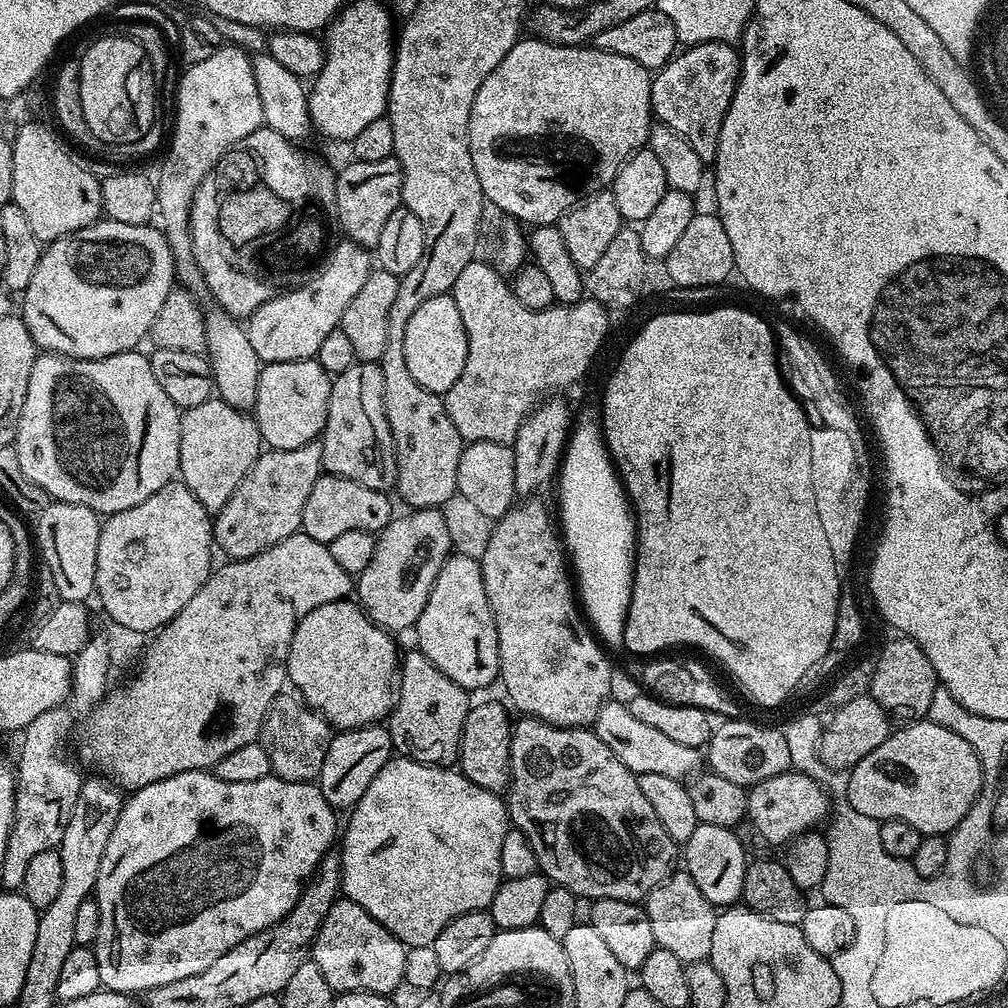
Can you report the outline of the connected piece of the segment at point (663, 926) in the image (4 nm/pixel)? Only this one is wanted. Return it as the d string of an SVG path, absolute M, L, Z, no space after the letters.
M673 871L658 886L650 889L642 907L650 918L651 928L654 929L656 947L670 950L670 954L674 954L674 958L684 964L708 959L718 912L706 898L706 894L698 890L694 878L690 878L687 871Z

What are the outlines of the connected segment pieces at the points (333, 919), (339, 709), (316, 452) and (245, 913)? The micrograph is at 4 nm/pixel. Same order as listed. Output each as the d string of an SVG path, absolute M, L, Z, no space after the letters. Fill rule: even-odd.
M347 898L337 899L326 914L312 944L310 959L322 970L322 978L330 982L333 993L373 992L388 996L404 984L406 946L386 926L382 926L362 906Z
M348 598L331 600L296 621L288 651L287 679L333 729L375 725L387 717L394 703L398 652L396 656L392 640L395 639L378 627L359 603Z
M319 439L311 440L306 446L298 446L294 450L261 451L260 457L250 466L246 478L238 482L234 494L222 506L222 510L215 513L212 522L212 539L215 547L225 552L225 557L232 560L245 560L286 538L290 538L301 531L302 509L306 506L306 498L310 498L310 490L314 490L314 482L322 475L324 463L322 462L322 446Z
M208 770L183 772L170 778L162 778L158 782L150 782L150 786L142 786L131 793L118 814L118 822L114 822L110 842L106 842L106 854L102 854L102 866L98 866L94 899L98 906L100 921L94 951L98 958L101 985L110 992L143 994L149 992L151 988L178 982L178 978L190 978L194 974L202 974L202 970L206 970L206 966L211 966L216 959L222 958L226 950L274 926L295 906L304 892L304 885L311 880L312 873L324 861L325 856L329 855L331 848L328 847L331 846L332 839L334 844L338 836L336 816L338 816L337 809L328 805L326 798L322 798L320 789L315 783L286 782L274 775L258 778L258 782L222 782Z

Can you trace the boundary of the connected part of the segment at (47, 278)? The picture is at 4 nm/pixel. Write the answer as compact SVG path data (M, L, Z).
M101 218L89 228L51 241L41 251L34 278L30 278L30 286L22 293L22 319L37 349L45 353L68 356L71 360L106 358L133 351L139 345L136 343L151 333L154 318L158 318L166 294L172 292L176 283L176 263L159 227L151 223L126 226L126 222Z

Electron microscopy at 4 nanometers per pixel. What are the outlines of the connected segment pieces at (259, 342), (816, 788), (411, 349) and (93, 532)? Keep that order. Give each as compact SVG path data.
M343 243L329 254L328 265L313 280L306 281L293 292L281 291L280 295L258 306L258 310L247 317L250 346L254 346L254 354L258 354L261 362L277 364L311 360L315 357L318 346L322 346L326 334L340 326L346 306L350 306L354 294L362 290L362 282L366 282L366 278L374 270L373 257L365 249L359 244Z
M789 770L774 778L766 778L761 784L751 785L748 792L747 819L758 831L760 839L766 845L781 844L787 846L802 832L815 829L829 819L830 804L825 789L811 780L805 772Z
M450 294L426 298L426 302L410 314L410 322L406 322L404 353L406 367L418 386L426 386L431 392L448 392L450 386L458 382L462 366L466 366L467 349L466 326L462 326L462 314L458 314L458 306Z
M58 500L49 502L46 510L39 512L35 520L34 544L38 549L39 559L46 566L50 566L60 599L70 602L87 601L87 596L91 597L96 590L101 517L94 510L90 510L90 506L78 506L74 502Z

